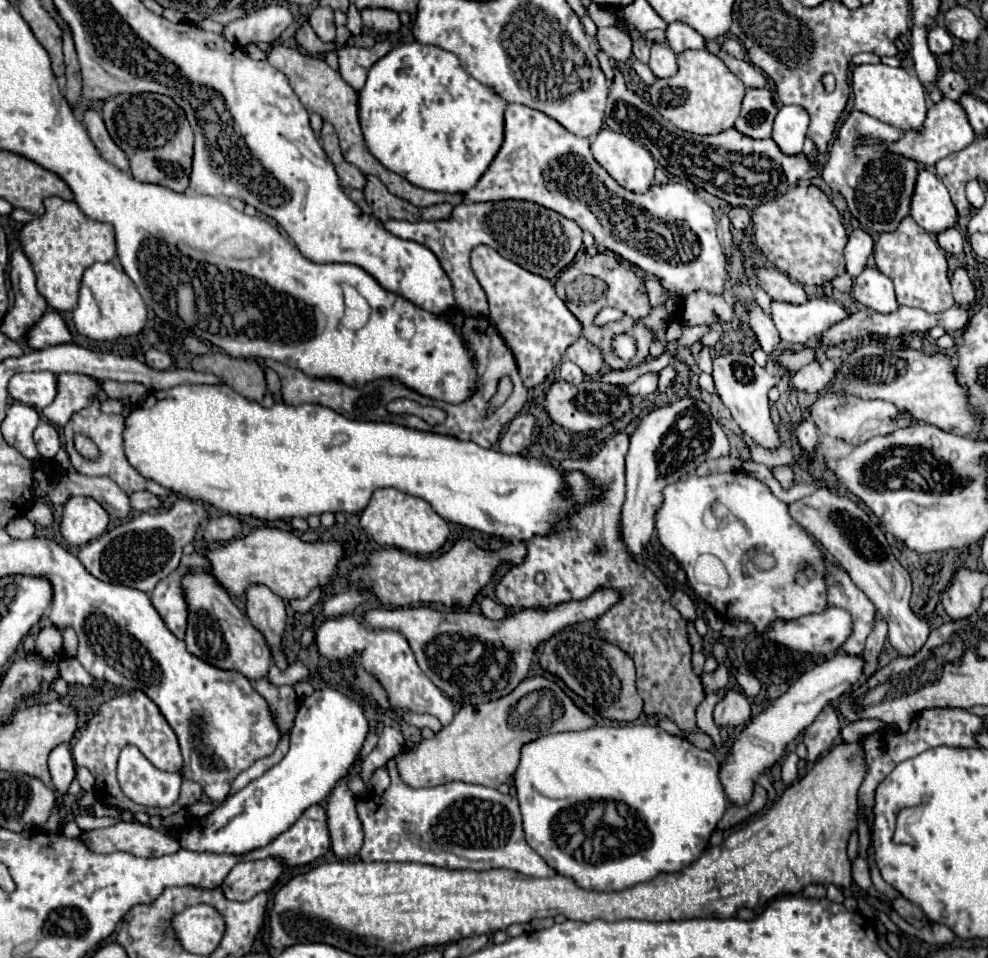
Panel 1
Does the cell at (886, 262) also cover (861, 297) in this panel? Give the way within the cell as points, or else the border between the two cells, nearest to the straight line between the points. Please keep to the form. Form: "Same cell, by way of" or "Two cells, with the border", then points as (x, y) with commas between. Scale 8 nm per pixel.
Two cells, with the border (872, 263), (880, 272), (882, 272), (884, 276), (888, 276), (888, 278), (892, 280), (895, 288), (896, 298), (898, 299), (898, 302), (901, 305)

